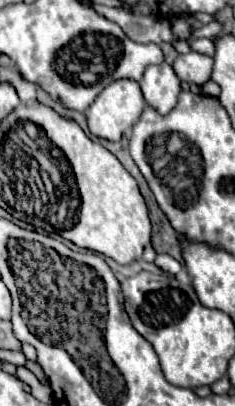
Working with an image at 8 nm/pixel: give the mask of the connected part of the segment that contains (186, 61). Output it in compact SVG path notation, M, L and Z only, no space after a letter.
M192 50L188 54L178 56L174 60L172 68L174 68L174 72L176 72L176 76L180 80L202 86L212 76L212 58L204 56L204 54L198 54L198 52Z

